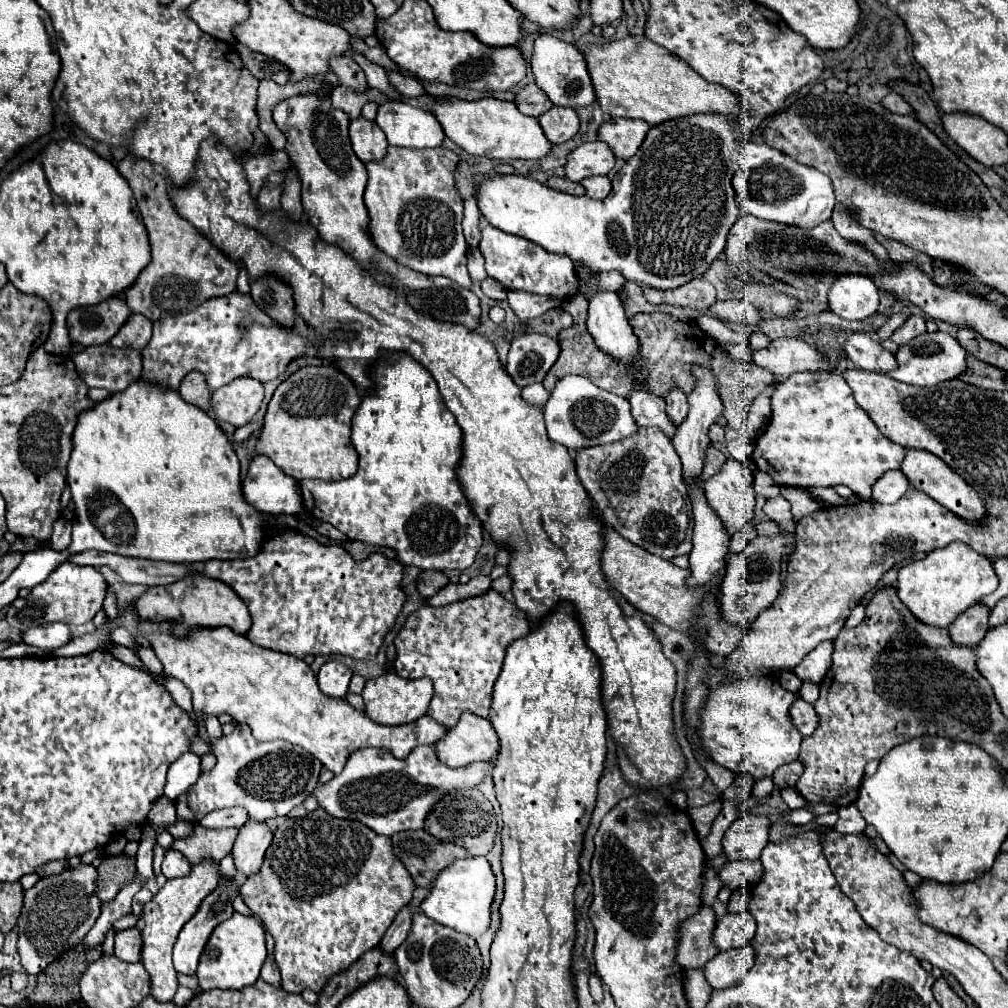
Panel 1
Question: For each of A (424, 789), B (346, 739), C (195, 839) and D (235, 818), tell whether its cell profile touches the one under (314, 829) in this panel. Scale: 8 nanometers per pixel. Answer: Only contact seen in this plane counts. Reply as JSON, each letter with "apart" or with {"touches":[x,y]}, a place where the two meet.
{"A":{"touches":[353,820]},"B":"apart","C":"apart","D":"apart"}

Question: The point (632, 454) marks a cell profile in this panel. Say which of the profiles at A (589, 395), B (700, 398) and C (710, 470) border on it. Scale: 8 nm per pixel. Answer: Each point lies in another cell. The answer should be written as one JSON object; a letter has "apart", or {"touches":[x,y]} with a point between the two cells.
{"A":{"touches":[606,443]},"B":{"touches":[680,462]},"C":"apart"}

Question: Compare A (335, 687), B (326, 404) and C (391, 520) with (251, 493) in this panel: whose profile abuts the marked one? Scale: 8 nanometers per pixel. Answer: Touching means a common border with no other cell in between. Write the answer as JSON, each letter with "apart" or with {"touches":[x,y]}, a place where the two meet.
{"A":"apart","B":{"touches":[279,467]},"C":{"touches":[301,496]}}

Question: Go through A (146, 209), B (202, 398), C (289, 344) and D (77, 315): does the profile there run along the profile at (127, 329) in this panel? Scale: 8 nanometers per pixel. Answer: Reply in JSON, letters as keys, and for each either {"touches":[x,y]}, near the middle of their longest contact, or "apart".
{"A":{"touches":[144,315]},"B":"apart","C":{"touches":[150,338]},"D":{"touches":[120,328]}}

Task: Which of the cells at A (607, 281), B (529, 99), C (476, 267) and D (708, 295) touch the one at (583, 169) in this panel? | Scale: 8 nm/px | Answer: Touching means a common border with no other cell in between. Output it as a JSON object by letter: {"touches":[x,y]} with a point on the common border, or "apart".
{"A":"apart","B":"apart","C":"apart","D":"apart"}

